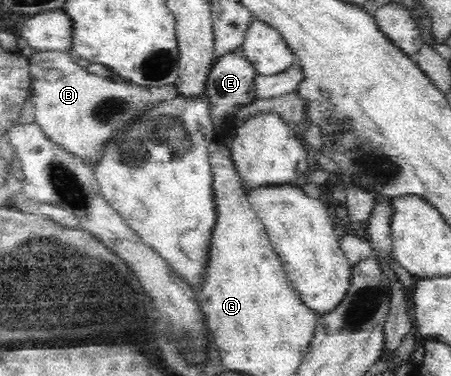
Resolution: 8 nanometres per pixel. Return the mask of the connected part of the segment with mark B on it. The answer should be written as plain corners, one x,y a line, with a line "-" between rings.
36,51
29,58
29,71
31,79
31,101
35,106
35,121
40,125
48,140
52,140
60,149
78,157
94,170
99,161
105,144
122,128
133,123
141,117
154,103
167,101
178,96
176,85
164,85
160,87
146,87
128,83
112,82
110,79
96,77
96,74
88,72
86,67
76,63
72,51

